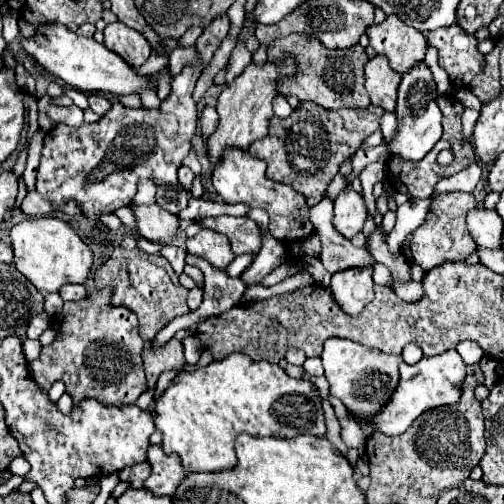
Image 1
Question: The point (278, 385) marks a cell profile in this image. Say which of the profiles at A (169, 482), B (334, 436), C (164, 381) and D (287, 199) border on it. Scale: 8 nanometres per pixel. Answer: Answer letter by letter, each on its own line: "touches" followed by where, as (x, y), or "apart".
A: touches (176, 456)
B: touches (323, 415)
C: touches (169, 384)
D: apart

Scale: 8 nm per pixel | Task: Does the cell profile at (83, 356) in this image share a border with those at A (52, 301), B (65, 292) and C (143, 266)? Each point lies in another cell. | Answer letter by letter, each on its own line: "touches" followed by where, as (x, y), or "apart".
A: touches (58, 311)
B: touches (75, 300)
C: touches (131, 311)

